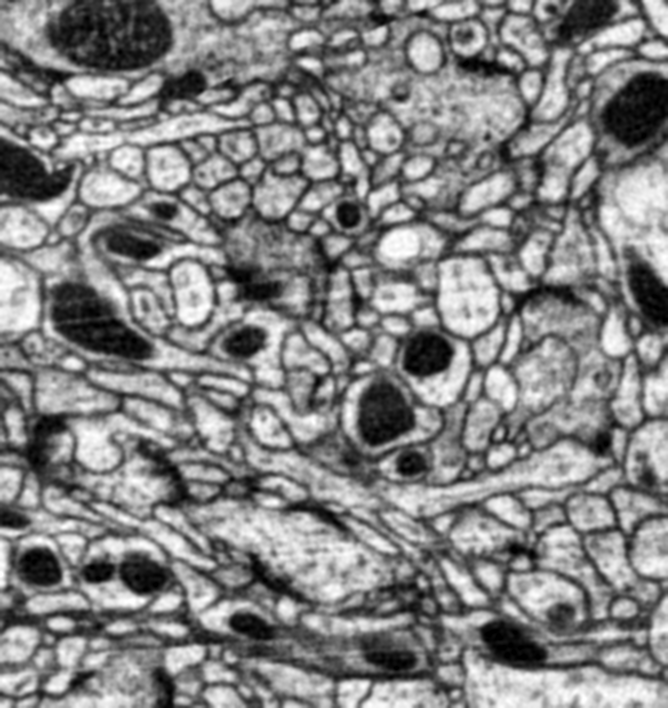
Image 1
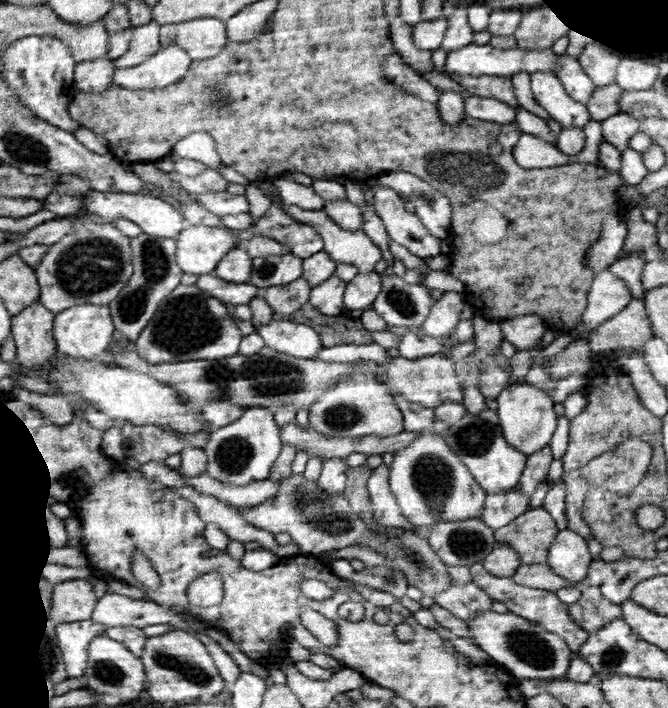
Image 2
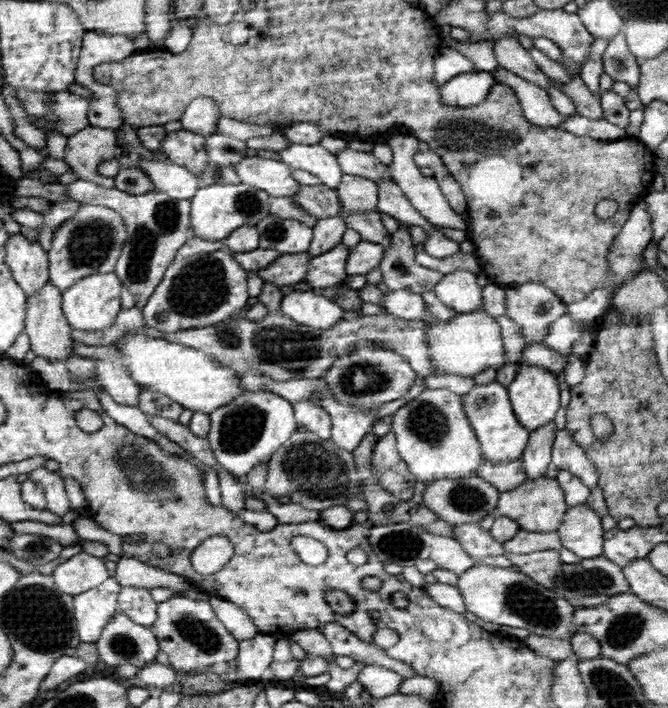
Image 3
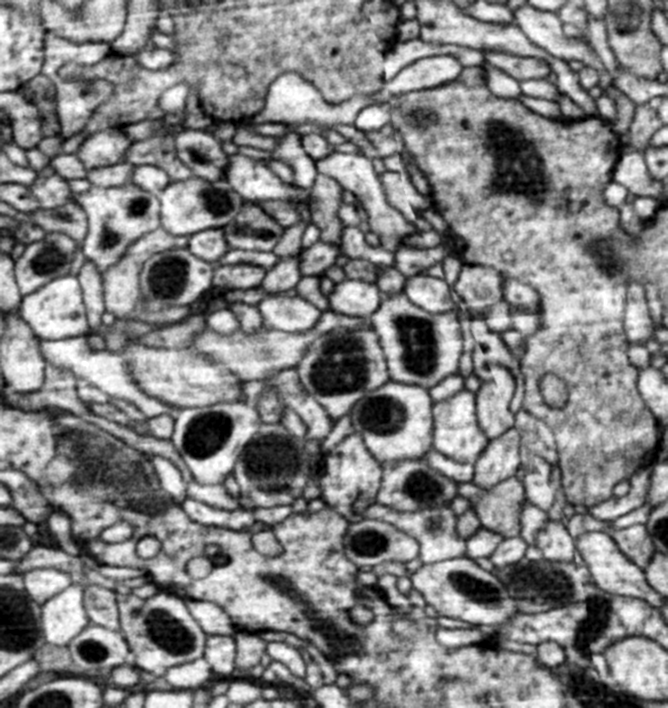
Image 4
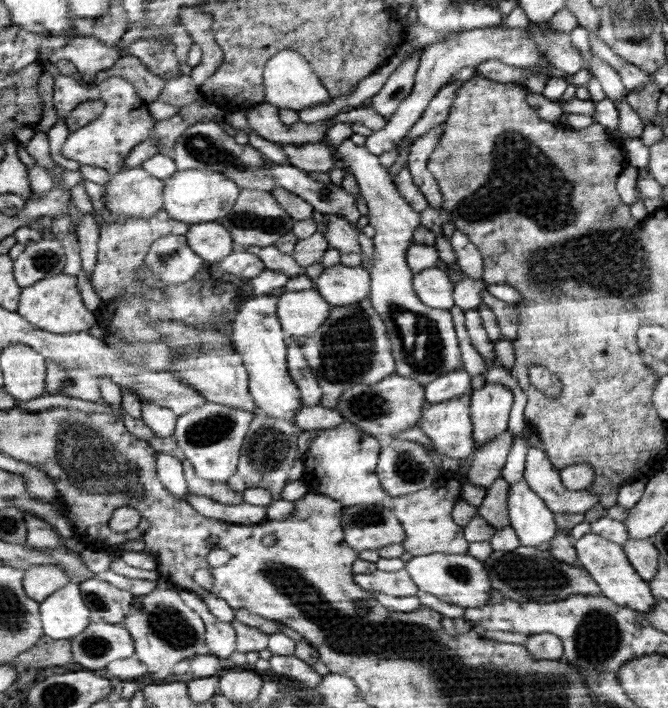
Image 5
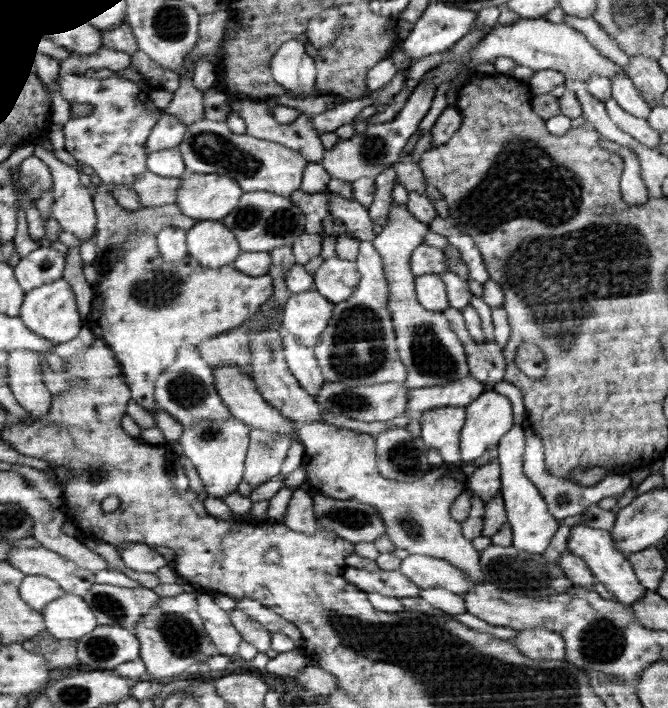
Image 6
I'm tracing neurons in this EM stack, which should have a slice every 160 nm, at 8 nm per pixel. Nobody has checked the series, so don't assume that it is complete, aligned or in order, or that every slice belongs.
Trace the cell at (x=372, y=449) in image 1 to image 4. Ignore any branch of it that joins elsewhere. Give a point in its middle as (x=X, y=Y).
(x=397, y=422)

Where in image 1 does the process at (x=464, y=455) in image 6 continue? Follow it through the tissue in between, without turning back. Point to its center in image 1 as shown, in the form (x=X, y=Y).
(x=467, y=296)

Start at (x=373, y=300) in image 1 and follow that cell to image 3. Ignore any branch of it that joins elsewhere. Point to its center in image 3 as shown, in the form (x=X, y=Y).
(x=276, y=346)

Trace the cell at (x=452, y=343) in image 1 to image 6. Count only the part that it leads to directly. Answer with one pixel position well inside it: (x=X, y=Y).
(x=442, y=427)

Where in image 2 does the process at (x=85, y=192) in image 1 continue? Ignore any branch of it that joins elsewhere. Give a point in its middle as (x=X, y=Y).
(x=240, y=294)

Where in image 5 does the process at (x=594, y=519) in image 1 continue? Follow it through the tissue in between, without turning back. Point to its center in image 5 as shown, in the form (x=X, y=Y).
(x=643, y=555)

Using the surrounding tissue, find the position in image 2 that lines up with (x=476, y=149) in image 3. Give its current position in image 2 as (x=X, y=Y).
(x=469, y=182)

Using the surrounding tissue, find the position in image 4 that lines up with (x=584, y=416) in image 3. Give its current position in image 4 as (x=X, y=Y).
(x=542, y=397)

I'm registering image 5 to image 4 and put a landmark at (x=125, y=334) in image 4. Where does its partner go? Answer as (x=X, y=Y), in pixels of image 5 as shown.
(x=122, y=325)

